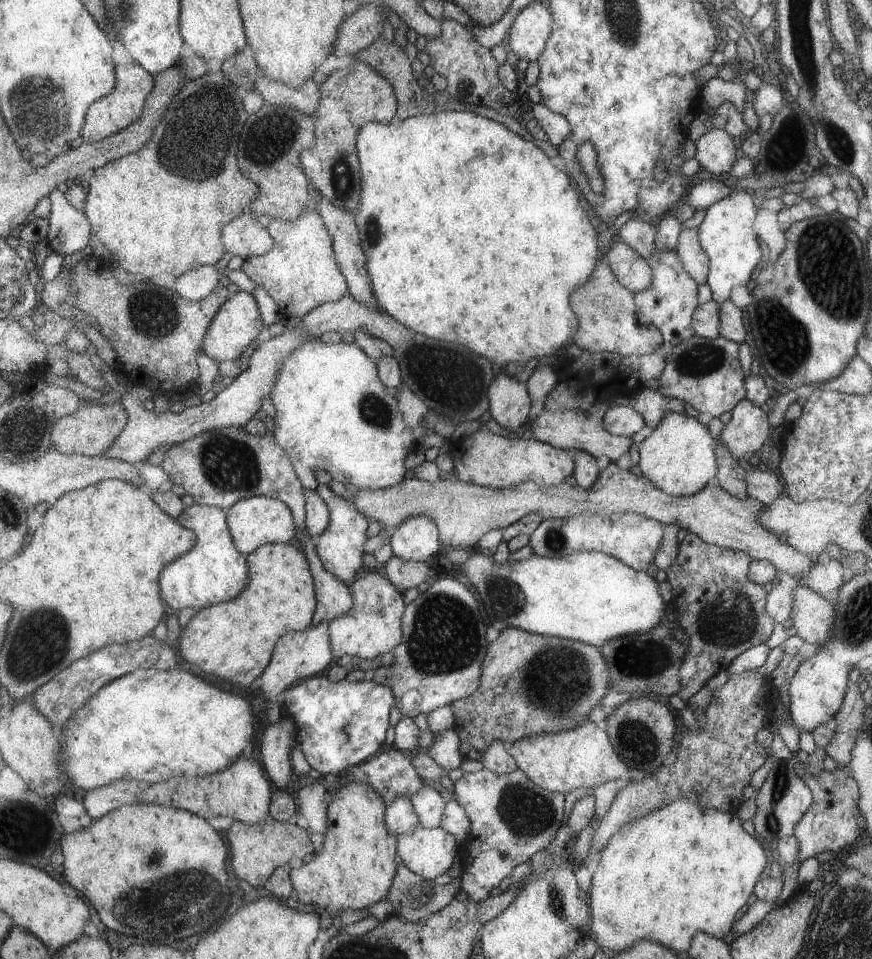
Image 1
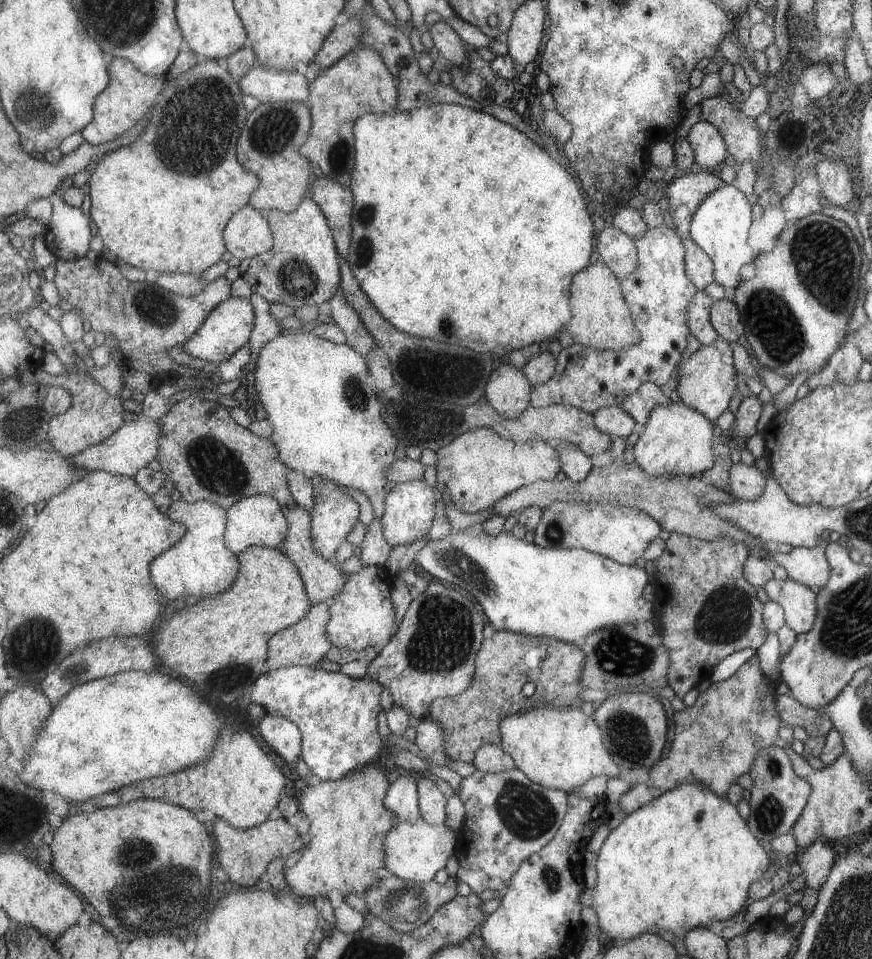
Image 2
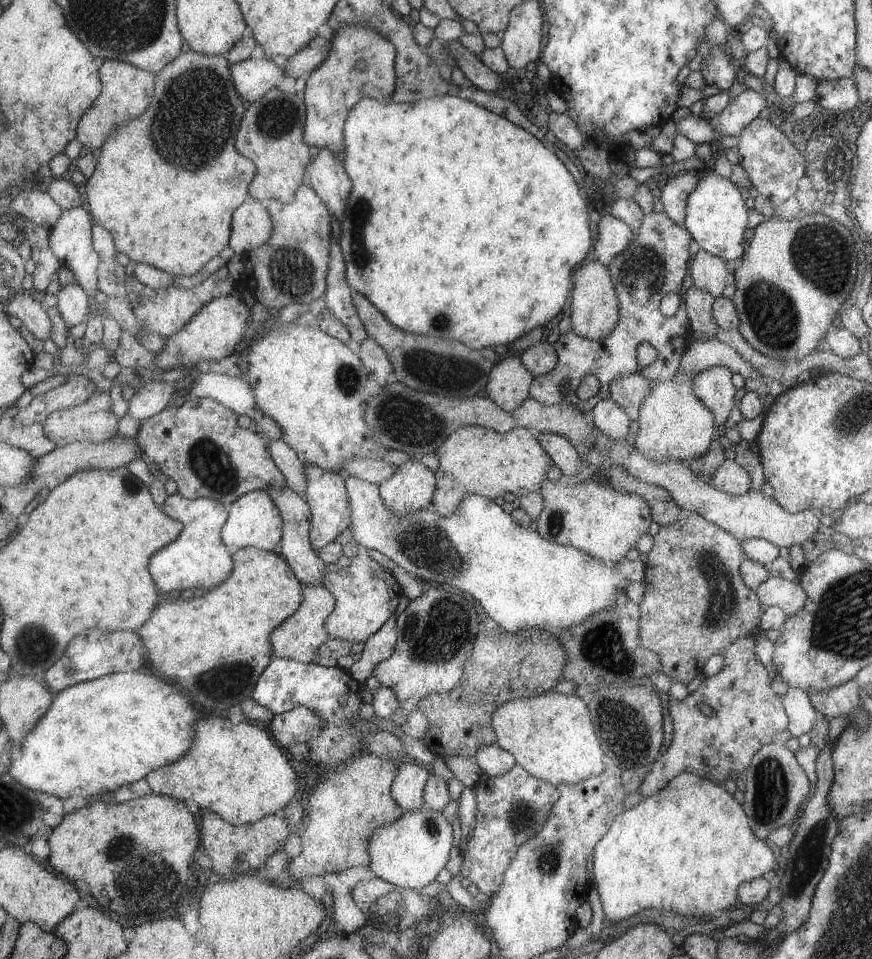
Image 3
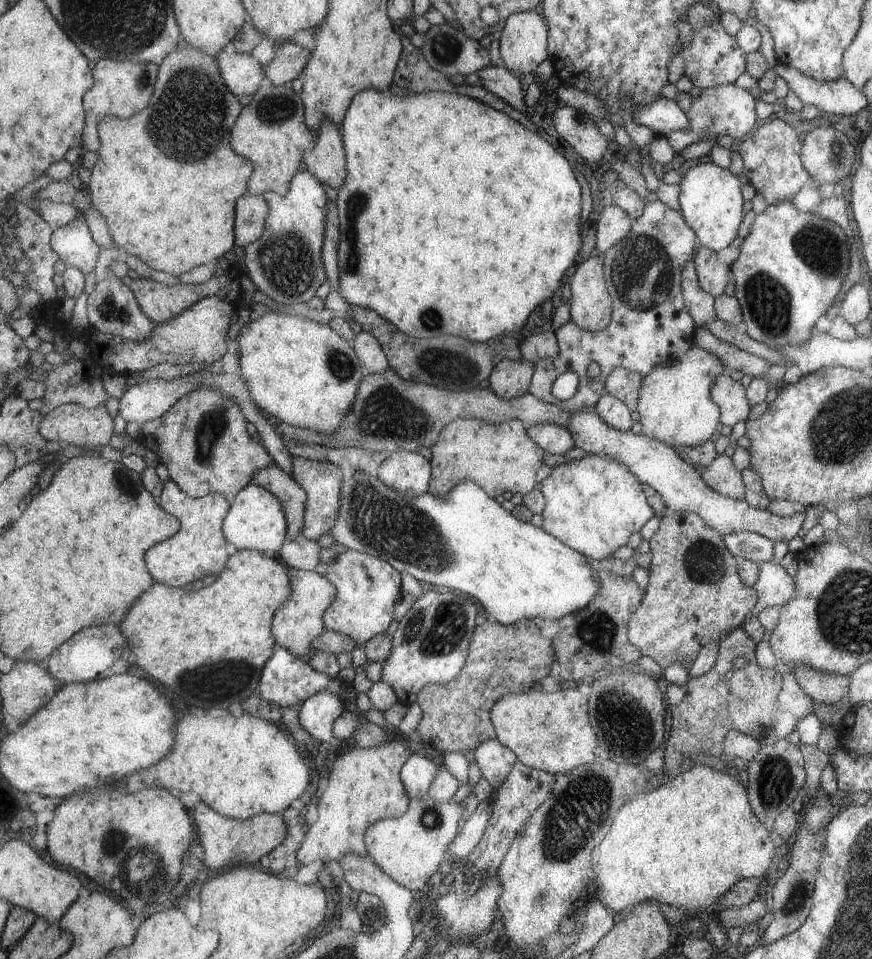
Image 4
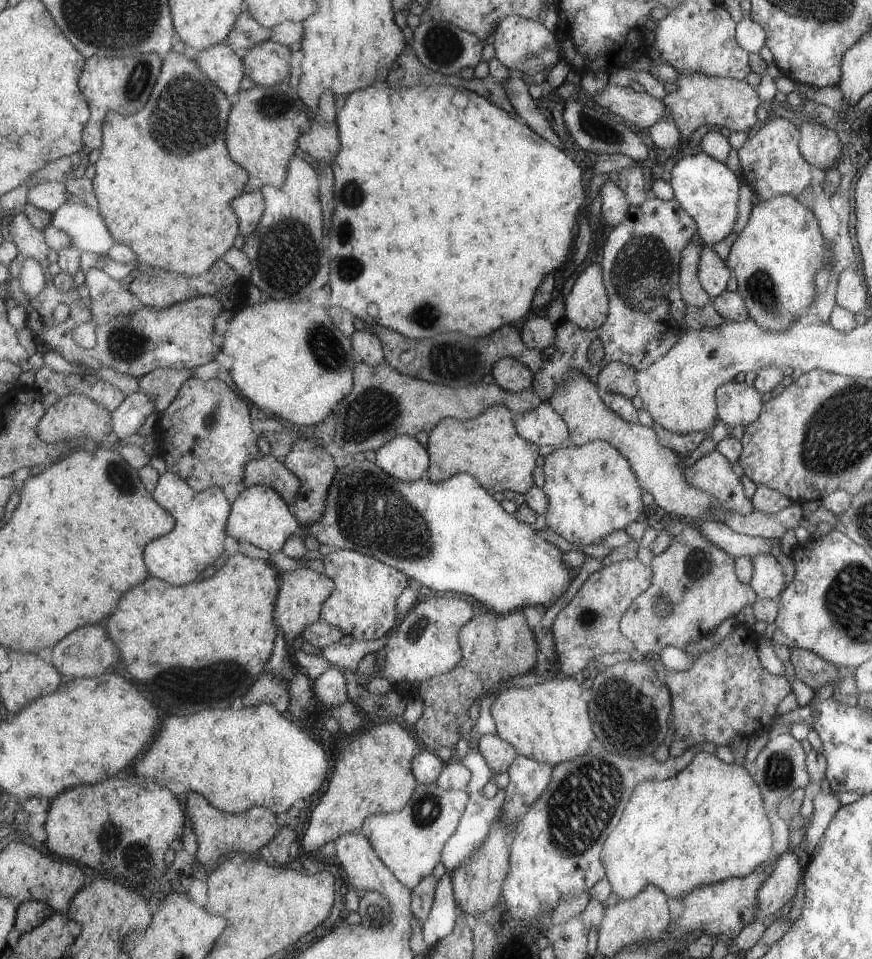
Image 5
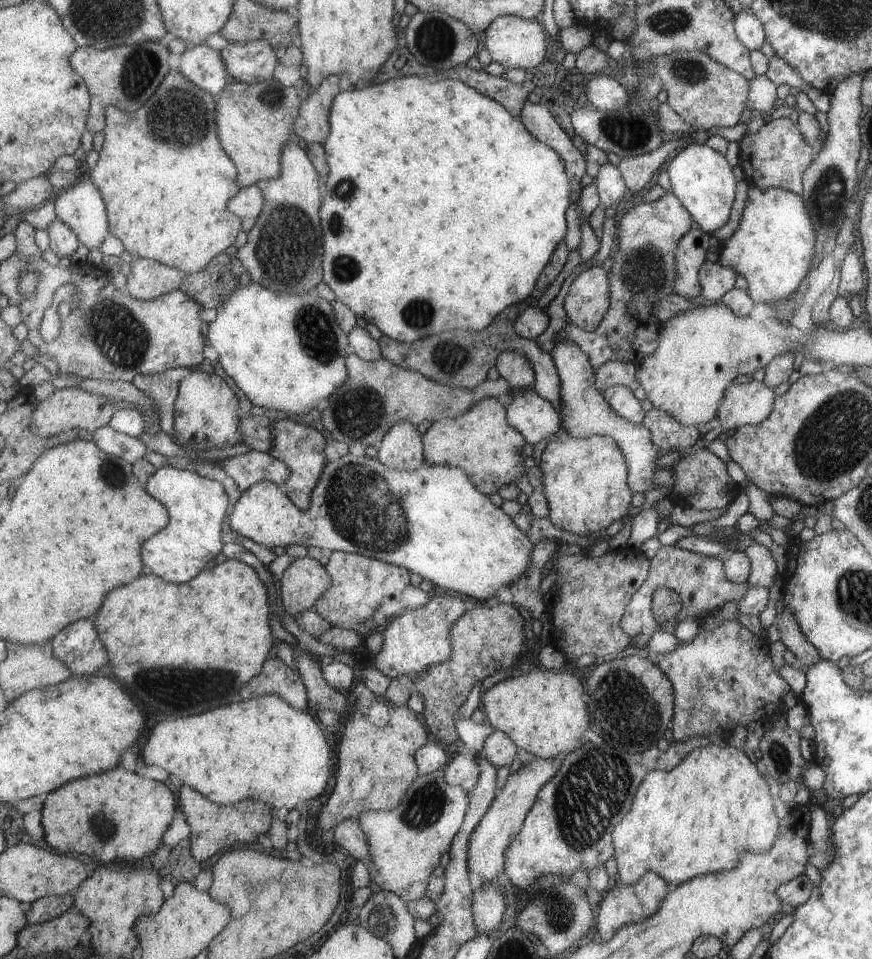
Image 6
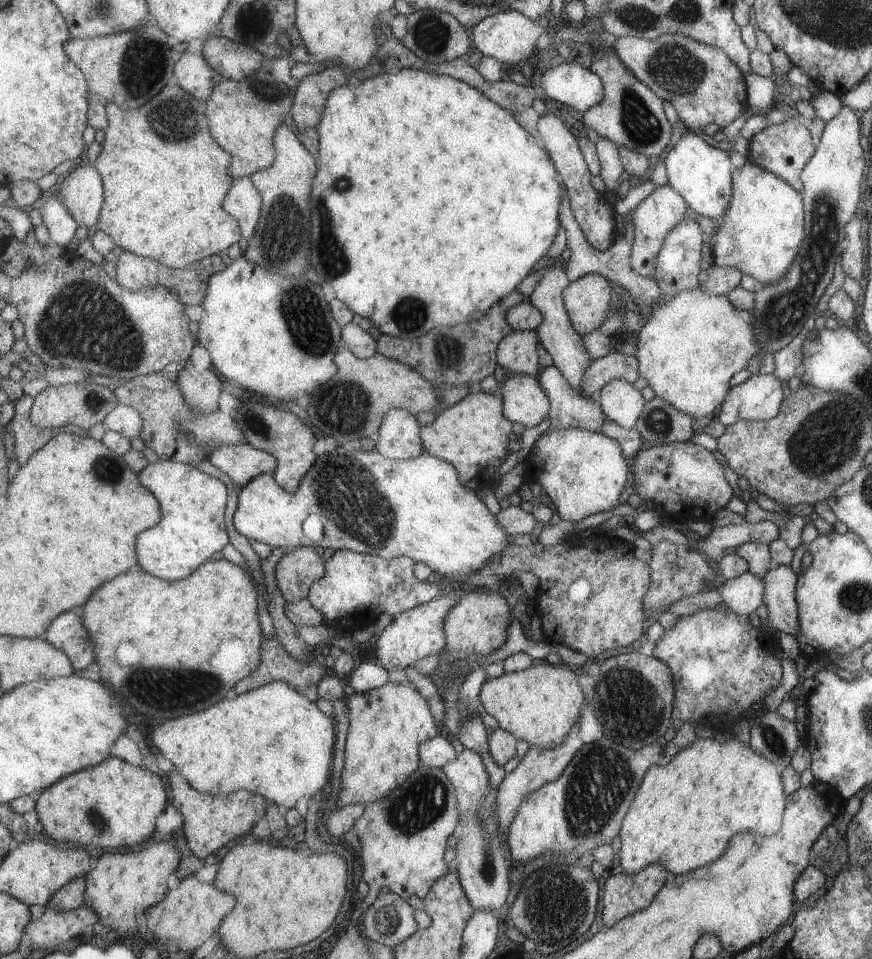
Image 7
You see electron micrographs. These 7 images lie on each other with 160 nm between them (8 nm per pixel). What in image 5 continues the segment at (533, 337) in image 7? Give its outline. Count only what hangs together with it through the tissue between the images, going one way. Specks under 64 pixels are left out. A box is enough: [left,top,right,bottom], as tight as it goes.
[493,357,532,393]

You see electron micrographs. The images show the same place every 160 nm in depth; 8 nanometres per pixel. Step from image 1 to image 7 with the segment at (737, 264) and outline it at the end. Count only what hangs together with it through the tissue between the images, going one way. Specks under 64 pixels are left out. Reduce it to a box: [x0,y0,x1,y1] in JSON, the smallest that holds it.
[662,132,731,222]

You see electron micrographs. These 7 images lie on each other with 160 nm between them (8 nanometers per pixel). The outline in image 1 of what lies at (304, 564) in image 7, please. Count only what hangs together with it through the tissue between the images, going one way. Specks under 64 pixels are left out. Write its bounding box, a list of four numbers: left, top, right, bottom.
[260,622,336,699]

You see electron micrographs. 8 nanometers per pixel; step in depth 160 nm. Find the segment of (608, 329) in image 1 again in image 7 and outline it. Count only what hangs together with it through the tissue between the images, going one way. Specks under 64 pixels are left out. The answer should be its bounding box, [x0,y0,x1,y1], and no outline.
[563,273,613,336]

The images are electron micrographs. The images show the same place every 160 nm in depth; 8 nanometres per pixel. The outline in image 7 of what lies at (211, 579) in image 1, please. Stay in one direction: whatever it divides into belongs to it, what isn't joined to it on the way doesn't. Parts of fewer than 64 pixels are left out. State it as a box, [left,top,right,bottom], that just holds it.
[137,459,229,580]

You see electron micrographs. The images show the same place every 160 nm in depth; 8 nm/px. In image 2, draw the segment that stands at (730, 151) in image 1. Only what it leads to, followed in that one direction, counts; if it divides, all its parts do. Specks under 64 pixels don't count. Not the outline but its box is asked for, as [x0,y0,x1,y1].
[685,120,728,169]

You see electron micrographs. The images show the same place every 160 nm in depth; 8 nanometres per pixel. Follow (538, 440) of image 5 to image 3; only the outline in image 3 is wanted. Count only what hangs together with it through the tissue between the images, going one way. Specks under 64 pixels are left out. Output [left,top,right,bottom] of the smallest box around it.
[536,433,583,476]

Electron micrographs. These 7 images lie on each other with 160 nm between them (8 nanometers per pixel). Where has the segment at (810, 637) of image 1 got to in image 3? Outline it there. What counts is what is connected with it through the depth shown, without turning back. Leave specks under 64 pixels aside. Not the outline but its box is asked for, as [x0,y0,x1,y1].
[755,576,805,616]

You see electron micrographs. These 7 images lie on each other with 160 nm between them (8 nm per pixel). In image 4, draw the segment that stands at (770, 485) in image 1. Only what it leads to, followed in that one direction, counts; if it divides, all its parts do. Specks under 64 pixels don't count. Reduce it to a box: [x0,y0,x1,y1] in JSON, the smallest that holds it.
[701,454,743,500]

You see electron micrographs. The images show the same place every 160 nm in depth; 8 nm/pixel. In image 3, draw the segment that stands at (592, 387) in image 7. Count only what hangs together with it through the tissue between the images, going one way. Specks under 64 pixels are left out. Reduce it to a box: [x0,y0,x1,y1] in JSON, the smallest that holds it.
[609,374,651,421]

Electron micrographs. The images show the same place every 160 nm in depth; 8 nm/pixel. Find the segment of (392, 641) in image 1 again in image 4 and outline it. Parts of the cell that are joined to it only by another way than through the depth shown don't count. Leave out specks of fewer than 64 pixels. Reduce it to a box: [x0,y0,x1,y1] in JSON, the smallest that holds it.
[325,549,401,647]

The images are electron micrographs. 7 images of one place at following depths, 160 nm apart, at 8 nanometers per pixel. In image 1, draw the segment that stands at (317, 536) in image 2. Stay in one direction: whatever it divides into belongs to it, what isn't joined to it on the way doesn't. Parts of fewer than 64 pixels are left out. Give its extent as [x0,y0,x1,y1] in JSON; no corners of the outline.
[316,484,371,586]

